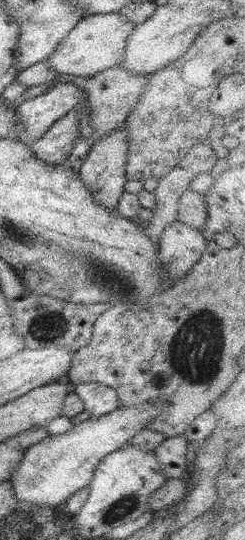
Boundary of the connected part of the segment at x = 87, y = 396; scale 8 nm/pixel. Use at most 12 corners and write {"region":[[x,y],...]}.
{"region":[[96,382],[79,383],[74,392],[90,418],[114,412],[115,389]]}

